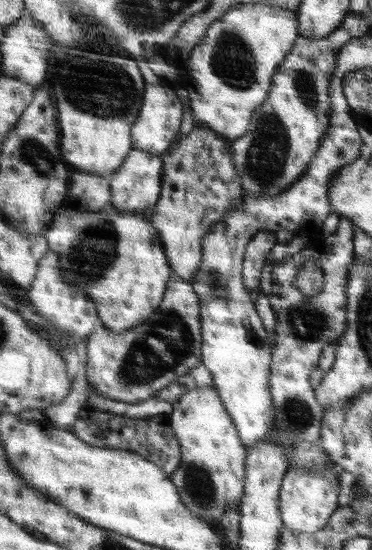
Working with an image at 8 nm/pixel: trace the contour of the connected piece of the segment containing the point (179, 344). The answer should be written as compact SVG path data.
M172 281L155 315L121 334L97 323L89 334L86 347L89 391L128 404L156 397L161 389L201 364L203 334L200 298L189 282Z

